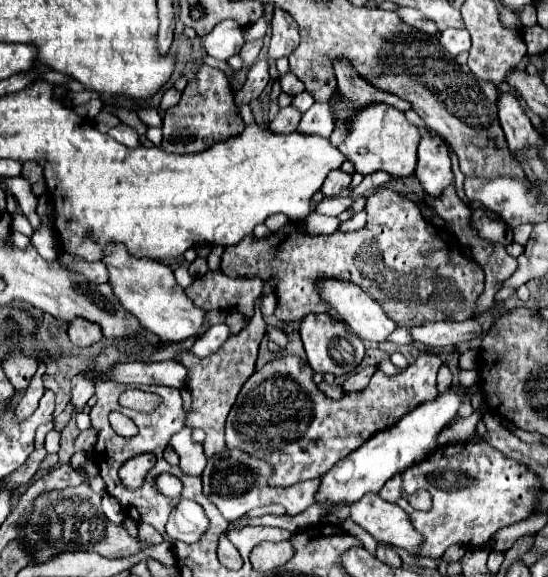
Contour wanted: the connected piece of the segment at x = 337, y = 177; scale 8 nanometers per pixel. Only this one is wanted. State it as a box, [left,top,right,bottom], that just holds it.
[321,169,351,197]

